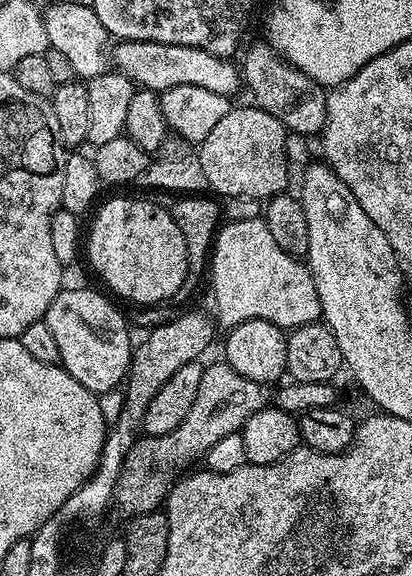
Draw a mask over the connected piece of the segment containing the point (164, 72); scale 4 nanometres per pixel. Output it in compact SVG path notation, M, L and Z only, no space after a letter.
M118 40L111 49L111 61L142 89L160 91L171 87L203 87L227 98L243 85L240 68L230 58L216 57L199 47L183 47L150 41Z

